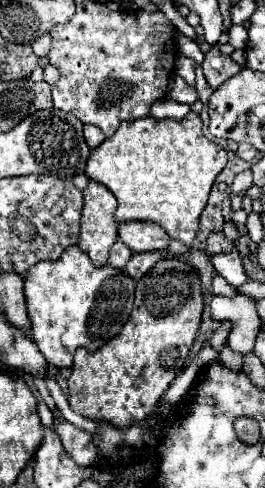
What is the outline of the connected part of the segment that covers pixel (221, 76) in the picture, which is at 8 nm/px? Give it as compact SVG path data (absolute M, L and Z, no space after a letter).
M212 46L212 50L206 54L202 68L204 68L204 76L212 90L216 90L222 82L226 82L236 72L240 72L240 66L236 62L232 62L230 56L220 54L216 46Z

